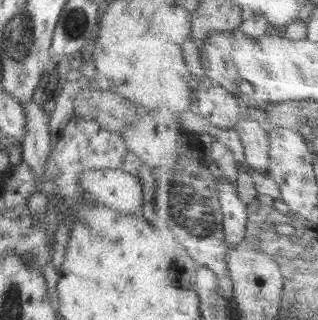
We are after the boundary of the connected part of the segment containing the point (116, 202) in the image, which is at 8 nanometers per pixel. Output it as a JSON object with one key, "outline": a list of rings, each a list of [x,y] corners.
{"outline":[[[121,168],[86,171],[79,182],[95,202],[120,214],[141,215],[145,208],[140,179]]]}

